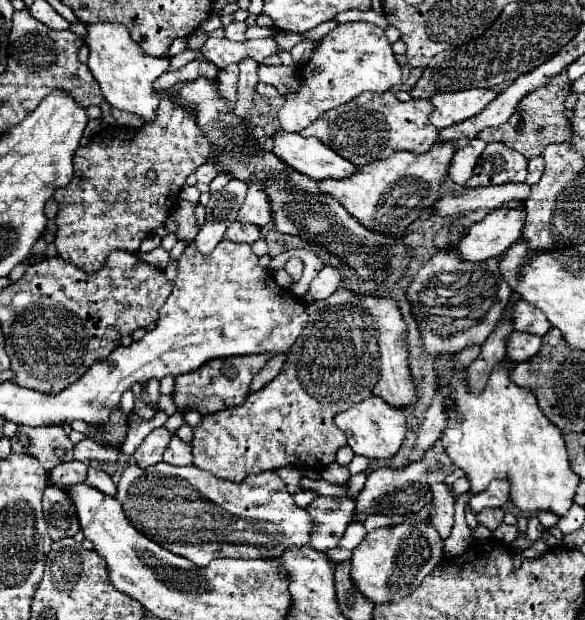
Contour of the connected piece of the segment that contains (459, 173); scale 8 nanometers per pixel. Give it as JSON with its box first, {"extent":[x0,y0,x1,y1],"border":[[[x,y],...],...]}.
{"extent":[449,139,487,185],"border":[[[473,139],[469,145],[465,145],[463,149],[459,149],[451,161],[451,167],[449,167],[449,177],[453,179],[453,183],[459,183],[459,185],[465,185],[465,181],[471,177],[473,173],[473,167],[479,159],[479,155],[483,153],[487,143],[483,143],[481,139]]]}

